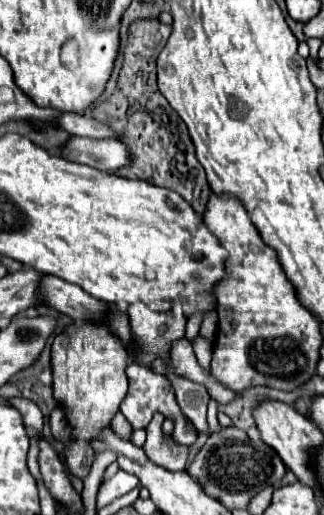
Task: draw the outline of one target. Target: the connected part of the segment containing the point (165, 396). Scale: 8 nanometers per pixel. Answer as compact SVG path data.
M134 360L128 362L126 366L126 376L128 376L128 394L120 406L120 412L126 416L126 420L132 424L132 428L146 428L152 420L152 416L156 412L164 414L164 418L170 418L174 420L174 430L172 439L176 444L184 446L192 446L197 439L197 431L195 429L189 430L186 426L187 418L182 414L176 398L174 398L174 388L170 384L170 380L162 374L154 374L150 372L146 366L140 366L136 364Z

